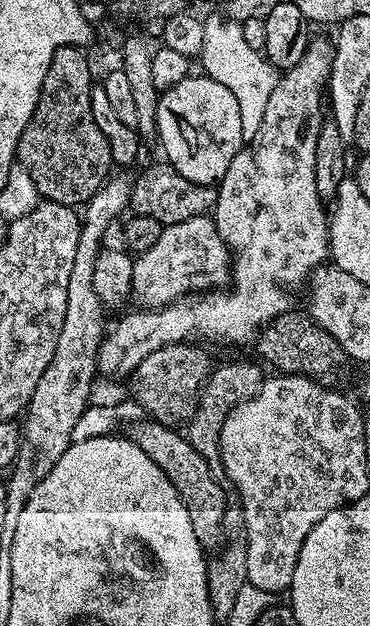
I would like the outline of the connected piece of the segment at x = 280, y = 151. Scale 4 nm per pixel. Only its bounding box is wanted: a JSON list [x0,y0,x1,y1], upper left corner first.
[97,36,335,378]

